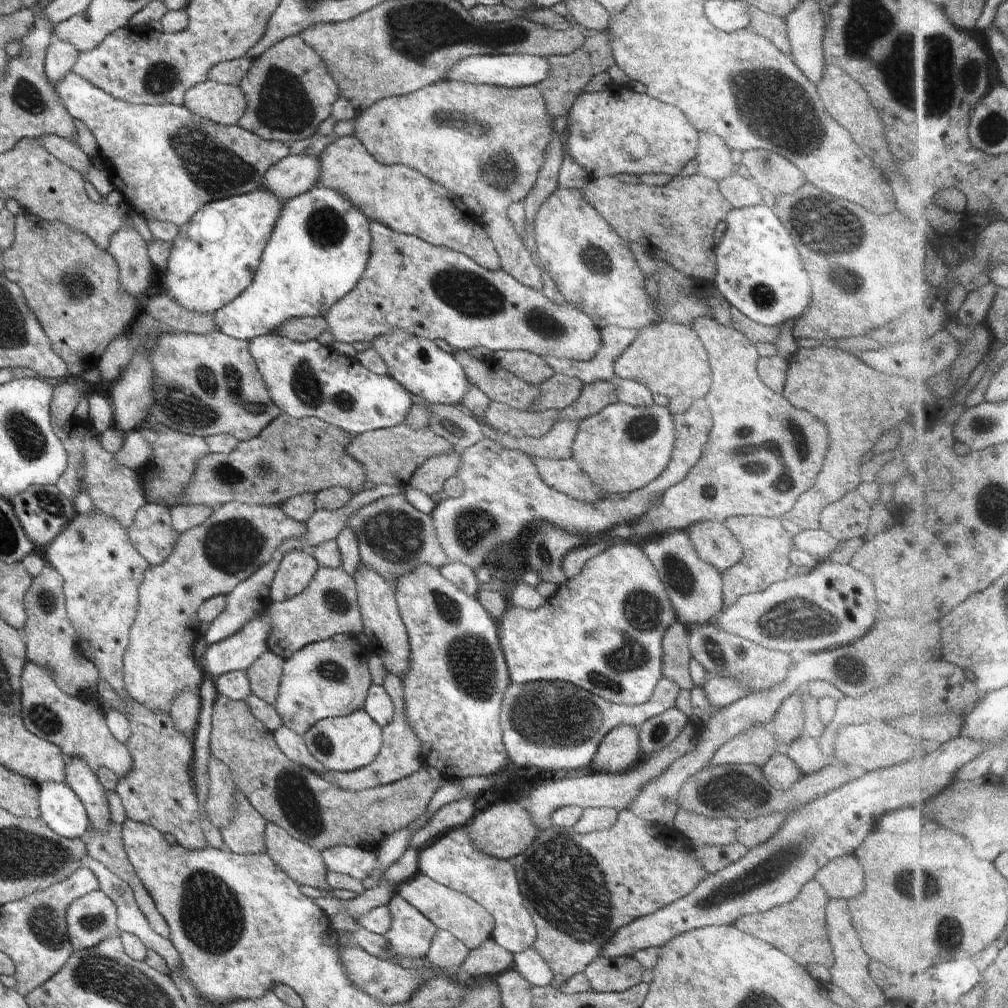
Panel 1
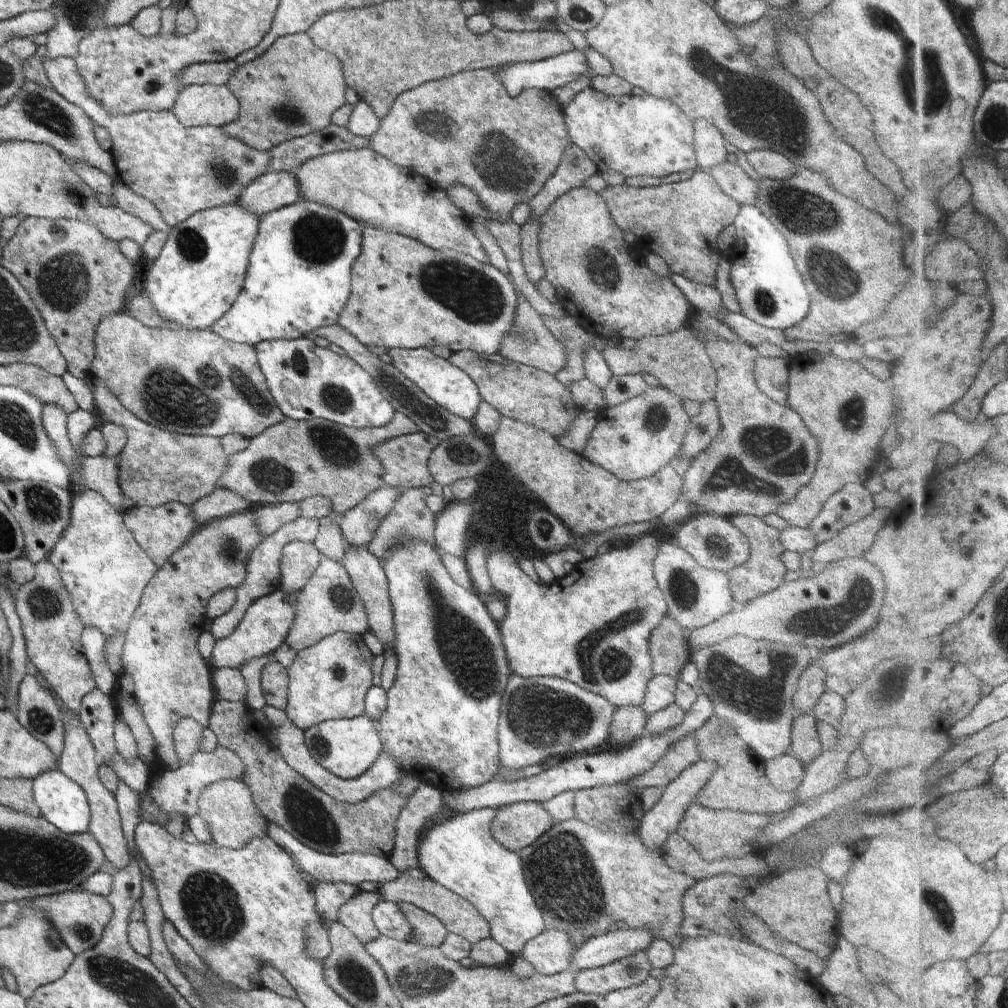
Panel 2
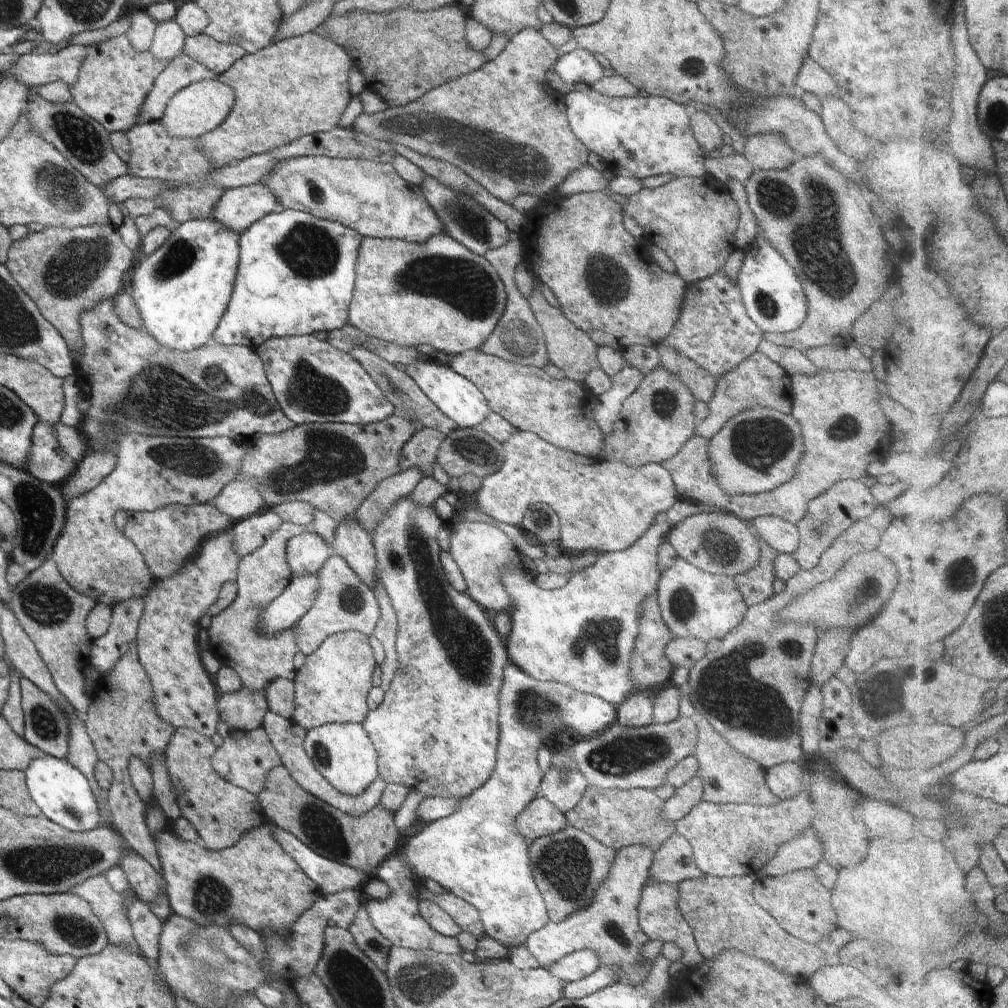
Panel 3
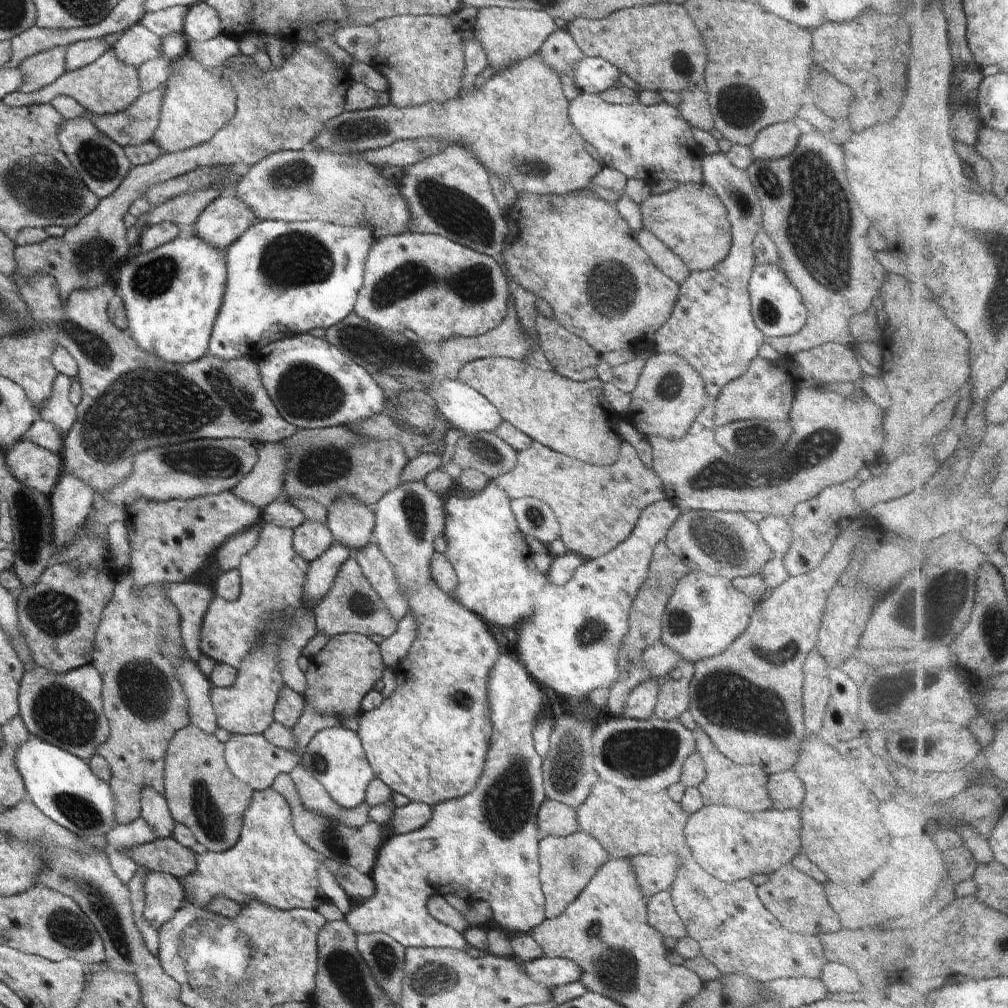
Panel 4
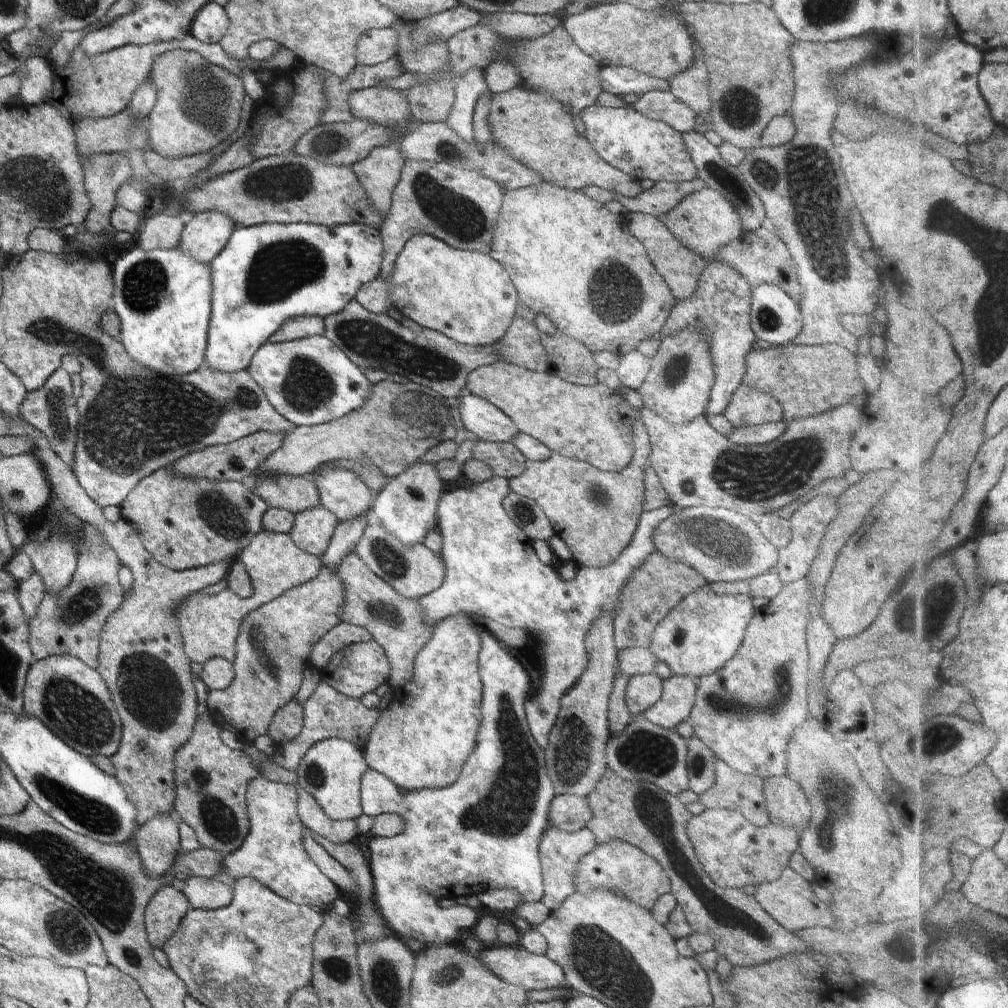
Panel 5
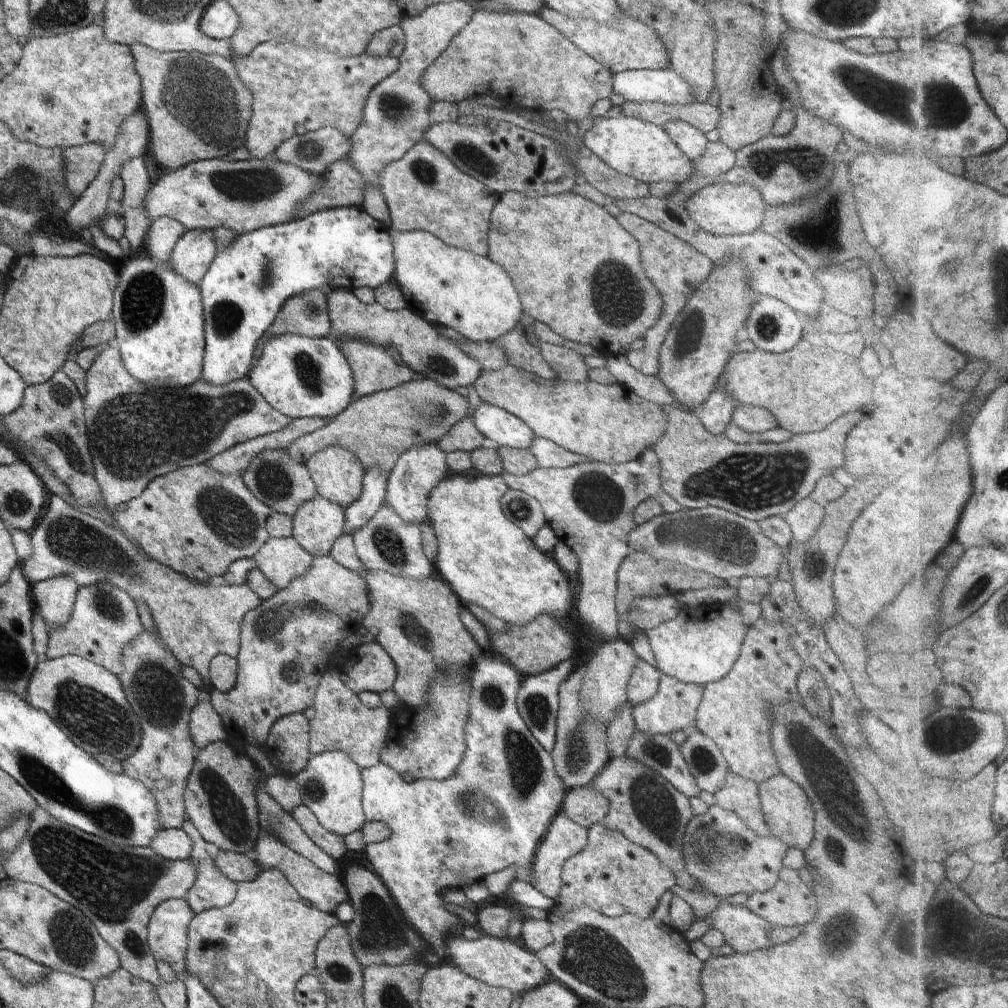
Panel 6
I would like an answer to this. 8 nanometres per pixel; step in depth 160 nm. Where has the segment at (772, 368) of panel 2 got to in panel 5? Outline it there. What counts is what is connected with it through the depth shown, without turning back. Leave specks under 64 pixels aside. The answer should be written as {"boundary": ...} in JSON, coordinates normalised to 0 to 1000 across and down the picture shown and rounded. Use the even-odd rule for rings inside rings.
{"boundary":[[[734,382],[717,411],[730,426],[777,417],[777,407],[768,394]]]}

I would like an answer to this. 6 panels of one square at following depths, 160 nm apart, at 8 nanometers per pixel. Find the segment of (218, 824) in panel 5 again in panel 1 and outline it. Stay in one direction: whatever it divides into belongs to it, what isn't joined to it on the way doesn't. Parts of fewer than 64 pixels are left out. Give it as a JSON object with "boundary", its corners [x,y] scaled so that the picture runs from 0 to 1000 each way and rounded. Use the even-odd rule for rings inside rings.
{"boundary":[[[184,684],[179,686],[172,694],[168,711],[172,714],[177,726],[192,734],[198,703],[199,694],[196,686]],[[233,786],[231,811],[225,820],[217,822],[226,843],[236,846],[257,846],[263,843],[265,813],[246,796],[244,789]]]}

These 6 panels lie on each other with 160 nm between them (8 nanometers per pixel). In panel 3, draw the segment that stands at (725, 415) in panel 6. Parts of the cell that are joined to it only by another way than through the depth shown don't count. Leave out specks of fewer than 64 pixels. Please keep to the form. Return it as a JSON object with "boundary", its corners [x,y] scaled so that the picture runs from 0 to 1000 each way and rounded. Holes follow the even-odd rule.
{"boundary":[[[714,267],[698,278],[687,279],[680,283],[679,298],[674,316],[669,320],[667,327],[656,341],[683,354],[688,360],[694,362],[694,365],[712,376],[727,368],[734,360],[746,353],[751,348],[756,336],[757,329],[748,321],[748,318],[739,309],[731,278],[727,279]]]}

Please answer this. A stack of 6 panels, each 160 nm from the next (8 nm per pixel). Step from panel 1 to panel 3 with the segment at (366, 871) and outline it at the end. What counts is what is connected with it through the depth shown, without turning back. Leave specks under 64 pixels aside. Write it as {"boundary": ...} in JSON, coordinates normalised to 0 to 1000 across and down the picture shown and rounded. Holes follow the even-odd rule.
{"boundary":[[[504,657],[499,663],[499,678],[494,689],[495,737],[492,760],[482,778],[473,782],[466,790],[456,793],[453,803],[444,810],[425,817],[409,831],[404,830],[396,837],[395,843],[382,851],[371,863],[368,870],[379,873],[387,881],[383,893],[362,892],[362,904],[371,921],[390,938],[402,941],[429,941],[434,945],[457,947],[460,942],[451,929],[442,929],[431,923],[417,909],[414,882],[421,879],[421,872],[435,875],[442,884],[469,897],[476,906],[481,927],[506,941],[520,938],[524,928],[537,922],[545,913],[543,898],[528,867],[524,847],[525,836],[512,821],[513,810],[530,794],[535,784],[538,768],[533,764],[533,744],[542,732],[553,730],[562,723],[568,731],[587,732],[611,716],[612,701],[595,691],[573,687],[570,683],[552,676],[535,676],[518,667],[510,658]],[[272,817],[271,828],[278,839],[298,858],[298,861],[318,881],[319,886],[334,886],[357,881],[363,874],[362,865],[317,849],[291,827]]]}

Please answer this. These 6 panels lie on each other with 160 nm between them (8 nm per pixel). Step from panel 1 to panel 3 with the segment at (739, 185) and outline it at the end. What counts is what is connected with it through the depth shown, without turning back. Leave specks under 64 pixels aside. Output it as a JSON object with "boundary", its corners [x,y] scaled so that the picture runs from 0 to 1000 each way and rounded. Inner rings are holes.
{"boundary":[[[730,151],[713,158],[699,156],[699,166],[702,173],[706,174],[712,181],[721,183],[726,177],[737,183],[739,179],[749,170],[747,163],[736,153]]]}

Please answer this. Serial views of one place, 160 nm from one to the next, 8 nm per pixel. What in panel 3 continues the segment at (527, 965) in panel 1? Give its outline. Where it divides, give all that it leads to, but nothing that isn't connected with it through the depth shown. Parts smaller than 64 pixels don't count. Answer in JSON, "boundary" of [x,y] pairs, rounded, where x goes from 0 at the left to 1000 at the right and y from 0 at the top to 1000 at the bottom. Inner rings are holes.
{"boundary":[[[690,770],[672,782],[667,792],[661,793],[656,811],[669,817],[679,812],[691,798],[698,795],[695,773]],[[625,838],[615,845],[610,845],[611,853],[607,856],[599,875],[589,885],[587,897],[570,903],[558,914],[545,913],[537,922],[527,925],[521,938],[528,948],[532,949],[536,959],[543,962],[544,958],[560,947],[571,943],[587,943],[594,952],[594,960],[614,963],[609,975],[632,979],[641,974],[648,954],[640,951],[636,943],[646,931],[635,921],[633,898],[636,883],[643,875],[643,862],[650,845],[643,839],[635,838]]]}

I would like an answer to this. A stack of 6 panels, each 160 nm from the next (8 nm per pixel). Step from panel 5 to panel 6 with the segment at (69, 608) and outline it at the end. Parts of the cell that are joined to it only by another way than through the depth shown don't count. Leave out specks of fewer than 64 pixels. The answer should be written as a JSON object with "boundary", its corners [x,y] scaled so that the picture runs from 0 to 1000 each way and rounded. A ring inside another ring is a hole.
{"boundary":[[[105,578],[79,582],[74,591],[69,615],[61,624],[52,624],[49,627],[47,653],[75,650],[102,661],[117,671],[124,664],[122,647],[143,625],[134,595],[121,584]]]}

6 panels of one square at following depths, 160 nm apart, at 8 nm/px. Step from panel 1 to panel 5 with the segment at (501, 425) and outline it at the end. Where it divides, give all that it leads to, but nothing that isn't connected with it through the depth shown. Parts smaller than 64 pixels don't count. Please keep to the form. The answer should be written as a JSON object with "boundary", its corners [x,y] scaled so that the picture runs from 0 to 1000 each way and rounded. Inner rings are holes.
{"boundary":[[[635,417],[628,422],[628,439],[627,456],[615,468],[597,468],[581,457],[551,450],[541,457],[523,455],[520,468],[505,475],[508,487],[534,499],[575,563],[607,560],[625,540],[634,519],[640,495],[640,464],[646,449],[644,433]]]}

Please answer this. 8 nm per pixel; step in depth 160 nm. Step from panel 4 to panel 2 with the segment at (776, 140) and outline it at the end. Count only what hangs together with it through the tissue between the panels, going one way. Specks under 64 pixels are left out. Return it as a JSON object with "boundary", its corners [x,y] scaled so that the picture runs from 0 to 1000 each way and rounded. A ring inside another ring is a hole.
{"boundary":[[[750,148],[740,152],[741,160],[754,177],[778,179],[794,169],[777,153],[766,148]]]}

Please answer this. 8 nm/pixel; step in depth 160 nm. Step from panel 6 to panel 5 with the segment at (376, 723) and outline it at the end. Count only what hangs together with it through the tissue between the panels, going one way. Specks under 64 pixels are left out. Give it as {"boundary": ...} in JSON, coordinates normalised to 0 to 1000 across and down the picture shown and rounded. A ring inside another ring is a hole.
{"boundary":[[[317,677],[311,688],[301,698],[301,723],[292,734],[286,735],[282,741],[274,742],[269,747],[258,747],[251,738],[243,738],[240,745],[247,750],[251,756],[251,761],[255,762],[257,768],[260,768],[264,758],[268,755],[274,755],[283,763],[293,766],[297,756],[304,750],[308,741],[320,734],[341,733],[360,746],[377,709],[377,702],[363,702],[357,693],[343,690],[329,683],[325,678]]]}

